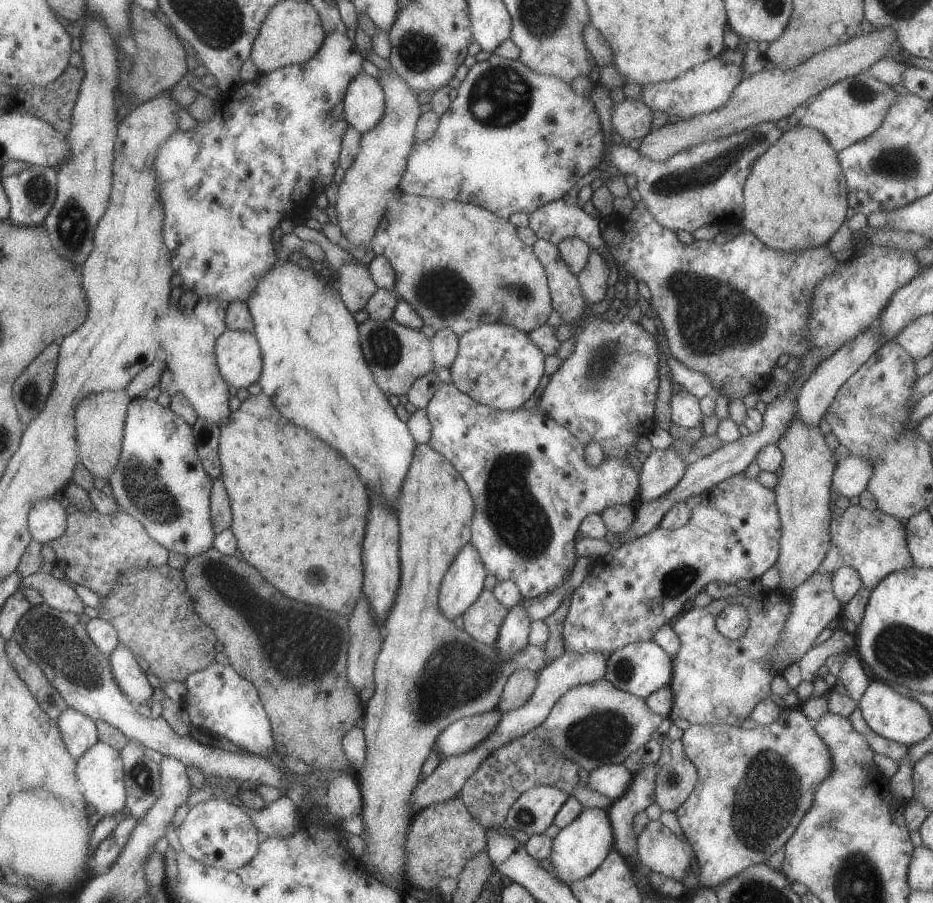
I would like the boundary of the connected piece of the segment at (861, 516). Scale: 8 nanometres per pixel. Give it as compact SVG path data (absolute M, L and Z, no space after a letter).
M849 505L841 516L830 520L829 532L829 548L817 573L831 575L840 566L850 566L860 576L862 585L871 590L890 572L905 570L914 565L907 550L904 522L879 509L870 512L861 505Z

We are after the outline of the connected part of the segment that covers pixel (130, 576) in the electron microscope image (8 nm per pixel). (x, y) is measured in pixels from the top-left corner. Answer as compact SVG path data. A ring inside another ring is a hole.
M167 564L153 569L125 568L121 574L115 574L114 586L106 597L101 597L96 608L98 618L109 622L115 628L118 641L128 648L135 656L142 656L147 662L149 671L159 682L175 680L183 682L188 674L203 670L215 662L216 636L200 618L192 607L192 600L186 593L186 584L182 571L169 567Z

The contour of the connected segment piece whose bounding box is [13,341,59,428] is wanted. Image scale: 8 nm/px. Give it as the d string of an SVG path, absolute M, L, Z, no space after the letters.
M51 341L15 378L13 404L23 428L45 406L54 381L58 348L59 342Z

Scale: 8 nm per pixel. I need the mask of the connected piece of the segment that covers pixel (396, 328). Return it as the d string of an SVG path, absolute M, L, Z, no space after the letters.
M368 318L358 324L358 335L364 360L367 361L375 384L383 394L397 397L406 394L416 378L435 369L430 338L419 330L404 327L392 318Z

